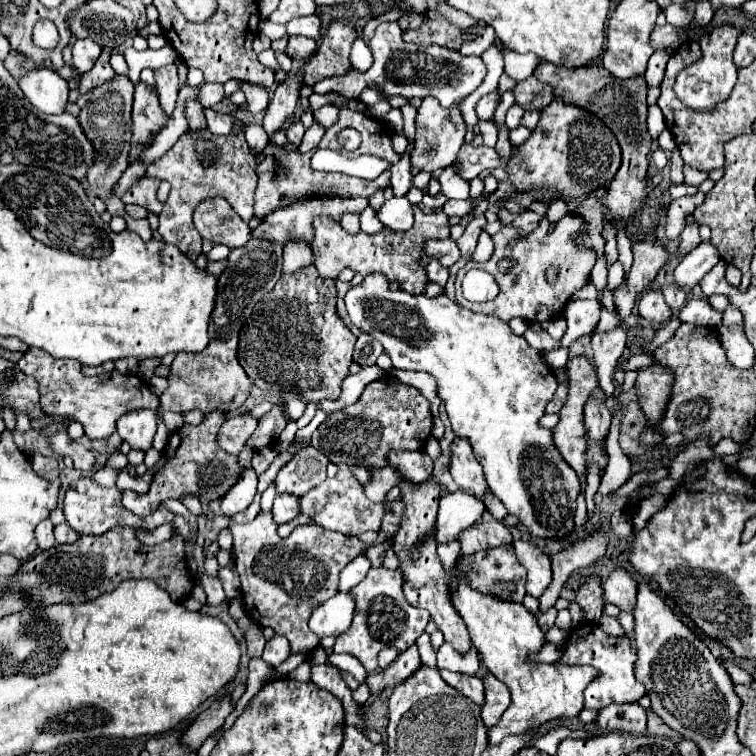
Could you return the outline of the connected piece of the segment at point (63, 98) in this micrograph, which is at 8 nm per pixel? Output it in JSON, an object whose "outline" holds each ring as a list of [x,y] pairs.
{"outline":[[[32,69],[18,81],[26,99],[42,113],[58,115],[68,103],[68,83],[50,69]]]}

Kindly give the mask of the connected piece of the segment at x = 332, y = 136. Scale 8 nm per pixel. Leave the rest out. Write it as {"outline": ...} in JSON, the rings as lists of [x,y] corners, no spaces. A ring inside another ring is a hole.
{"outline":[[[342,109],[340,111],[340,119],[334,127],[326,129],[320,145],[316,149],[322,149],[322,147],[328,147],[332,151],[338,151],[342,153],[344,157],[358,157],[358,155],[374,155],[374,157],[380,157],[380,159],[386,159],[390,165],[398,163],[400,157],[394,153],[392,149],[392,129],[378,121],[378,119],[370,119],[366,117],[364,113],[358,113],[358,111],[350,111],[350,109]],[[342,129],[356,129],[362,137],[362,143],[358,149],[354,151],[346,151],[340,143],[338,143],[338,133]]]}

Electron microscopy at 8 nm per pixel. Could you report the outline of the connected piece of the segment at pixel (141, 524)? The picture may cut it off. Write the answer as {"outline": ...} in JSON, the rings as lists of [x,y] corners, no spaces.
{"outline":[[[84,475],[78,481],[74,481],[64,497],[64,515],[68,525],[76,529],[80,535],[102,535],[110,531],[116,525],[132,525],[134,529],[144,529],[144,531],[154,531],[156,527],[170,523],[174,519],[174,513],[166,507],[158,507],[154,513],[146,517],[138,517],[134,513],[128,513],[122,505],[122,491],[118,487],[100,487],[92,477]]]}

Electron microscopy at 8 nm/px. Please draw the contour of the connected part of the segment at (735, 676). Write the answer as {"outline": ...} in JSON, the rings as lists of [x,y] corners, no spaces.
{"outline":[[[724,659],[724,667],[726,667],[726,671],[728,671],[728,675],[730,675],[730,679],[734,681],[734,683],[752,683],[752,675],[750,673],[746,673],[744,669],[740,669],[736,663],[732,663],[730,659]]]}

